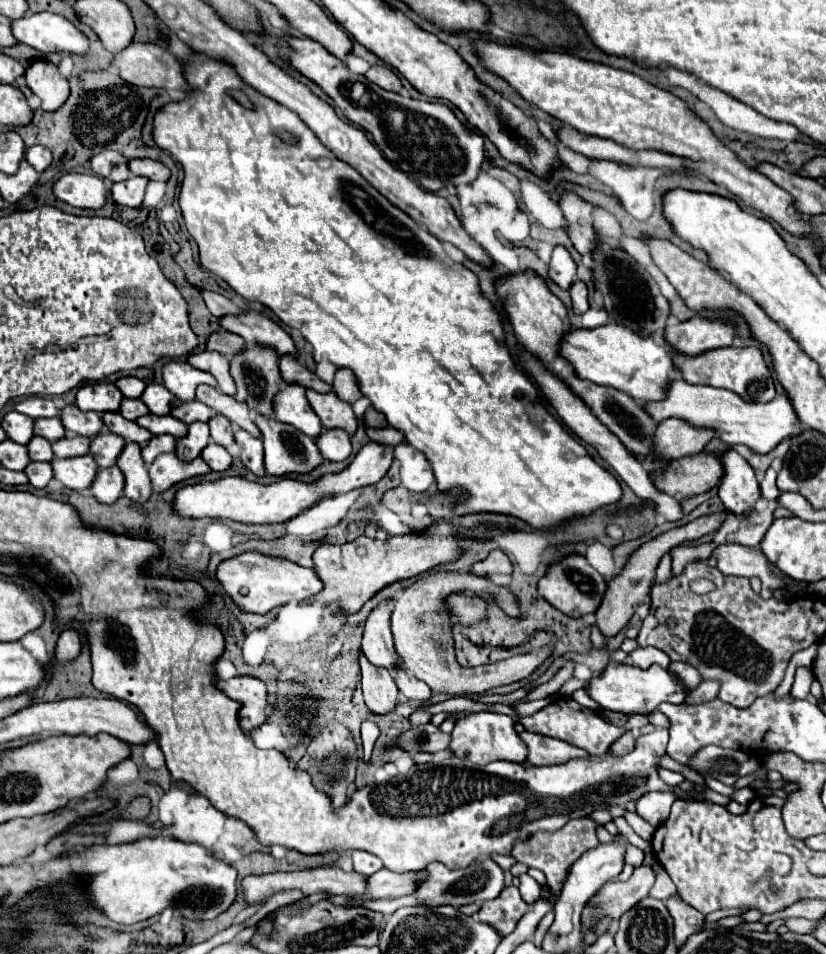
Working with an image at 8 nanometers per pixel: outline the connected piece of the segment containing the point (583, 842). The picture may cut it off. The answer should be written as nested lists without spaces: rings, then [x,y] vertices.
[[[582,817],[582,819],[572,819],[566,823],[566,827],[562,827],[556,833],[534,833],[528,843],[516,843],[512,849],[512,857],[520,863],[526,863],[528,867],[536,867],[540,871],[544,871],[548,885],[560,893],[562,889],[562,881],[566,879],[566,871],[572,867],[572,863],[588,849],[598,845],[598,837],[596,837],[596,825],[594,821]]]

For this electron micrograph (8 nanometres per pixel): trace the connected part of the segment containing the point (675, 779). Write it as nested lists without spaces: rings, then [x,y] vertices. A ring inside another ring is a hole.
[[[660,767],[660,769],[658,769],[658,775],[660,775],[660,777],[662,777],[662,781],[664,781],[664,783],[668,783],[668,785],[680,785],[680,783],[684,781],[684,775],[674,773],[674,771],[668,771],[668,769],[664,769],[664,767]]]

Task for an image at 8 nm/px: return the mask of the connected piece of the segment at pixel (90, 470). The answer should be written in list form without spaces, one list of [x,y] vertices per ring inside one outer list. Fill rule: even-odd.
[[[90,455],[86,457],[74,457],[74,459],[56,459],[50,461],[52,469],[54,469],[54,477],[58,481],[62,481],[68,489],[74,491],[84,491],[90,487],[90,483],[94,481],[96,469],[98,465],[94,463],[94,459]]]

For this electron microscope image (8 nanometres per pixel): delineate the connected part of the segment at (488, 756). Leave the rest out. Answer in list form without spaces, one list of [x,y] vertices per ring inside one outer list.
[[[492,711],[460,715],[454,723],[450,751],[456,757],[470,759],[476,765],[486,765],[496,759],[506,759],[506,761],[524,761],[526,759],[526,745],[520,741],[518,733],[514,731],[514,719],[510,715],[492,713]]]

